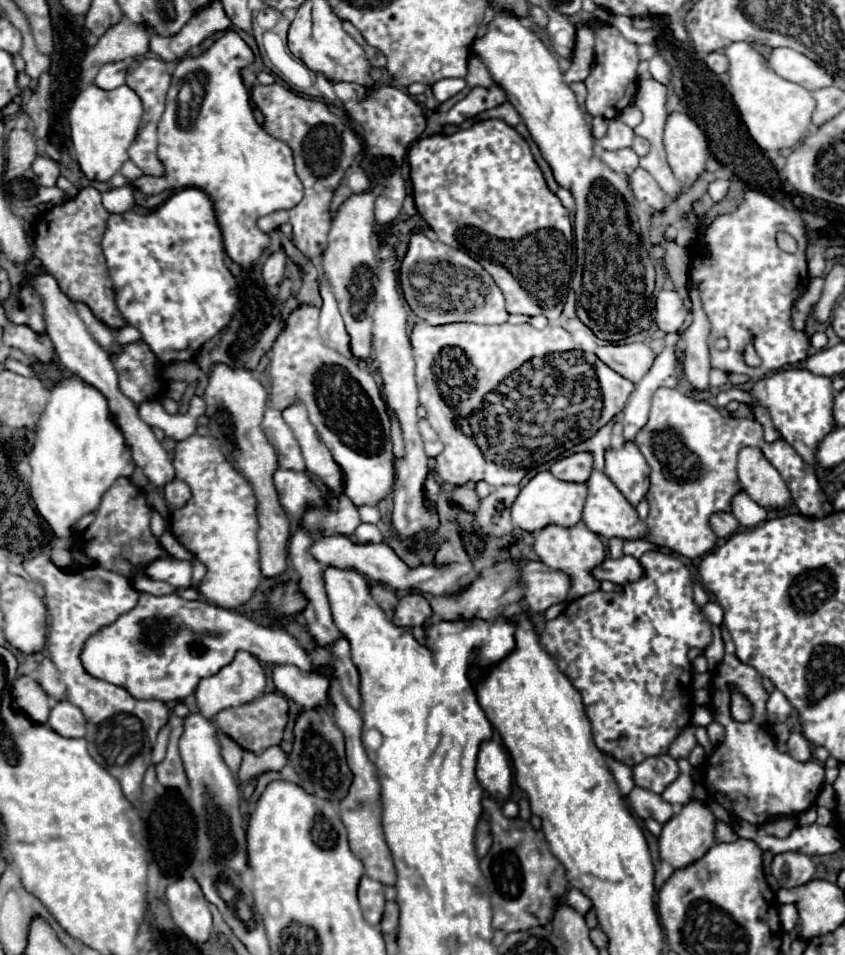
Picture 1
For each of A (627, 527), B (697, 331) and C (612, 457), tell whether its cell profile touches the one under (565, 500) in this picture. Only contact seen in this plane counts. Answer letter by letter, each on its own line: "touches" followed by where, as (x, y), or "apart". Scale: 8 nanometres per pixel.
A: touches (584, 502)
B: apart
C: apart

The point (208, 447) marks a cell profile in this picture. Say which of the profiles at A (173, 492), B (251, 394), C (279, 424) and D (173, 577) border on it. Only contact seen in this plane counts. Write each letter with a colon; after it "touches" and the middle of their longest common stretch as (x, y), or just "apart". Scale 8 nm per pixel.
A: touches (190, 493)
B: touches (225, 456)
C: apart
D: touches (197, 591)

